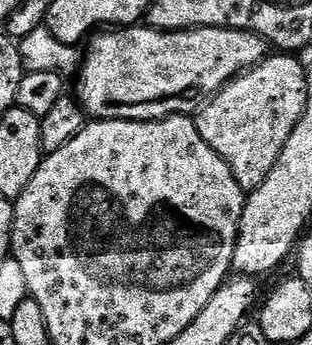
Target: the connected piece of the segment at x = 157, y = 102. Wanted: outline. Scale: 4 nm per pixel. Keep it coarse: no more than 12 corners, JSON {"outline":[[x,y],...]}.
{"outline":[[248,30],[98,33],[75,97],[93,120],[196,115],[267,58]]}

